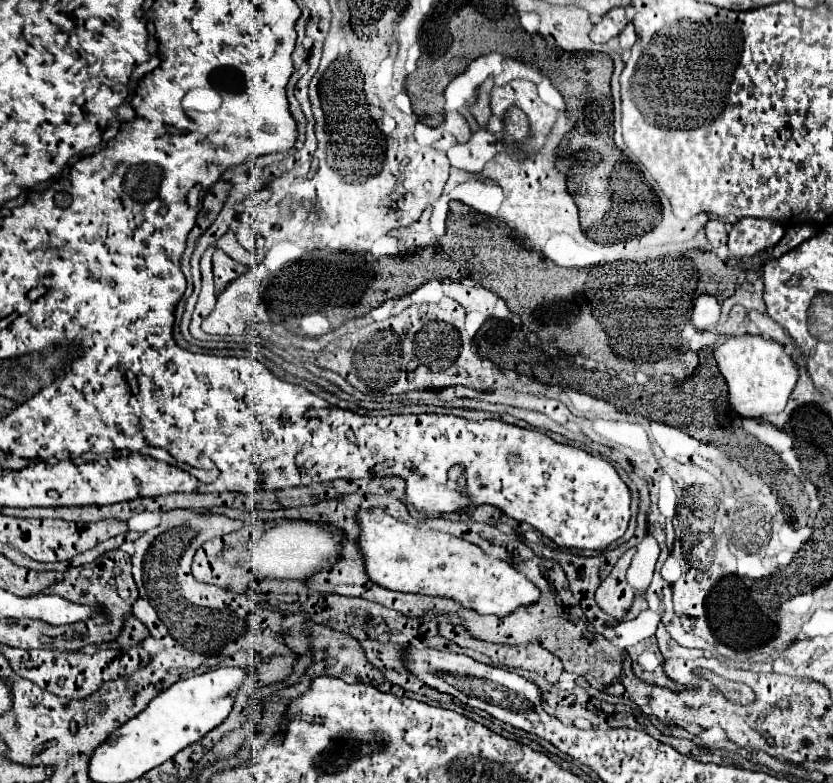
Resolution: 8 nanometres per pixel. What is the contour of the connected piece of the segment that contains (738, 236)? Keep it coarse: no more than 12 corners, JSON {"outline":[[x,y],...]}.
{"outline":[[744,217],[730,227],[728,251],[736,259],[774,247],[780,223]]}

